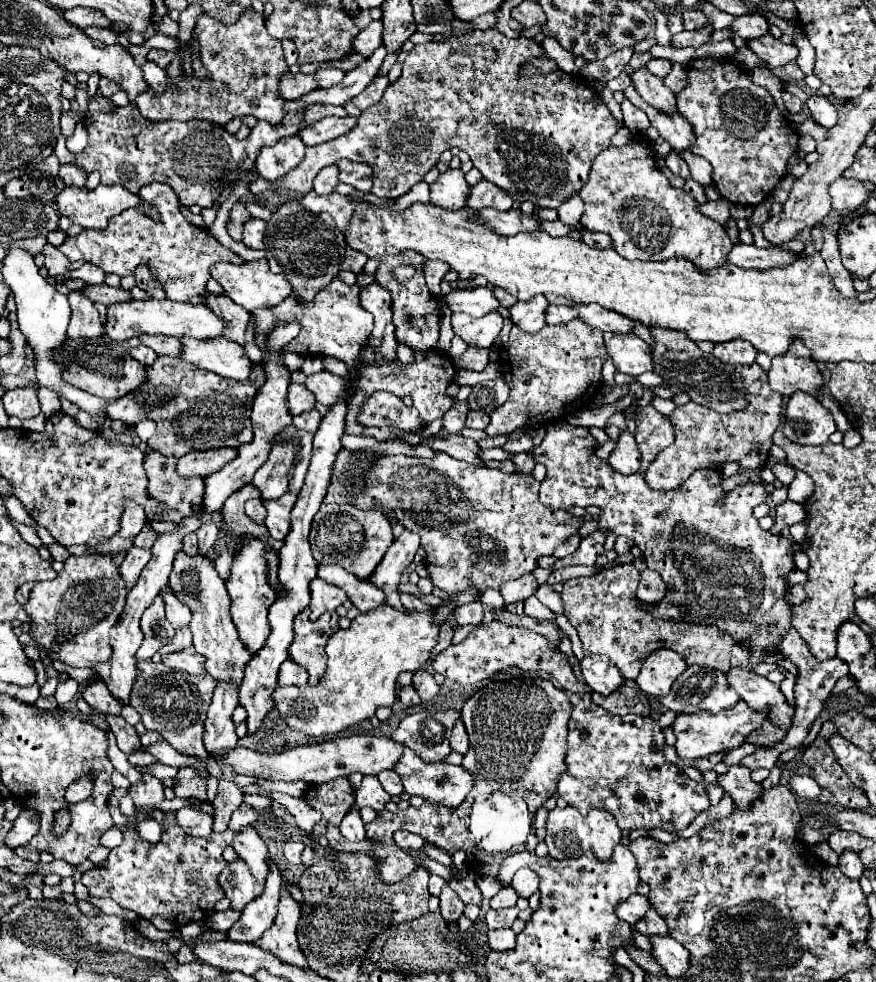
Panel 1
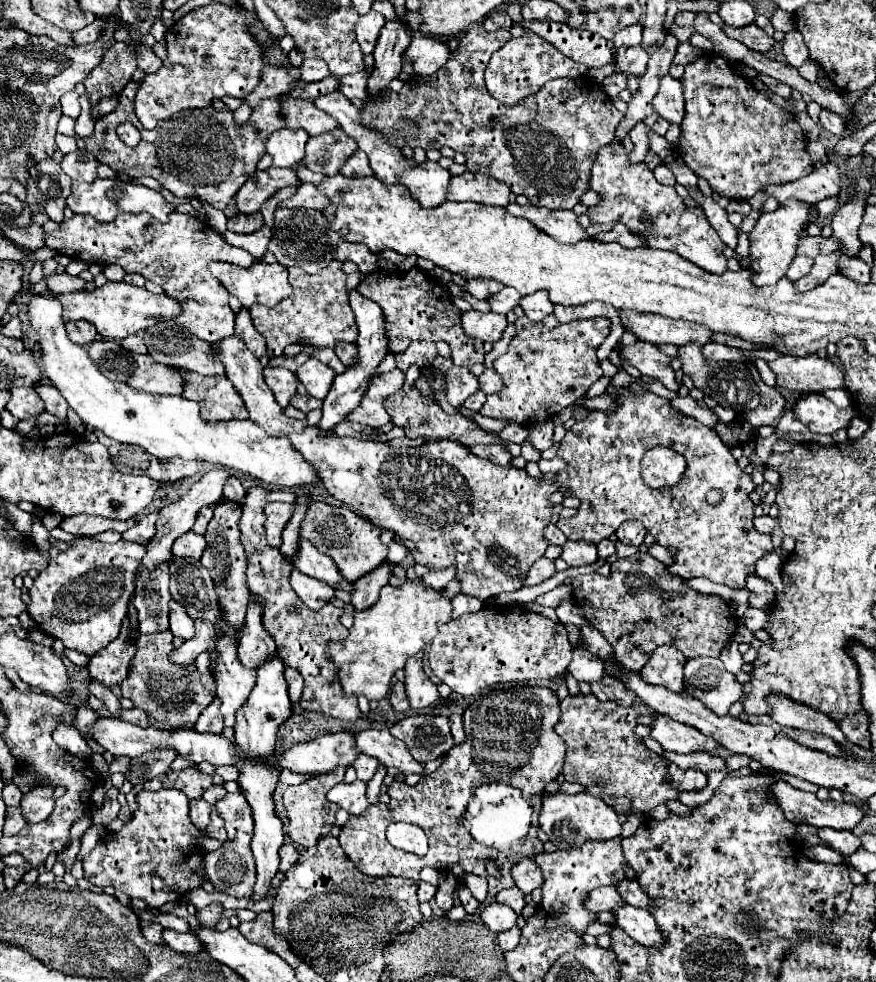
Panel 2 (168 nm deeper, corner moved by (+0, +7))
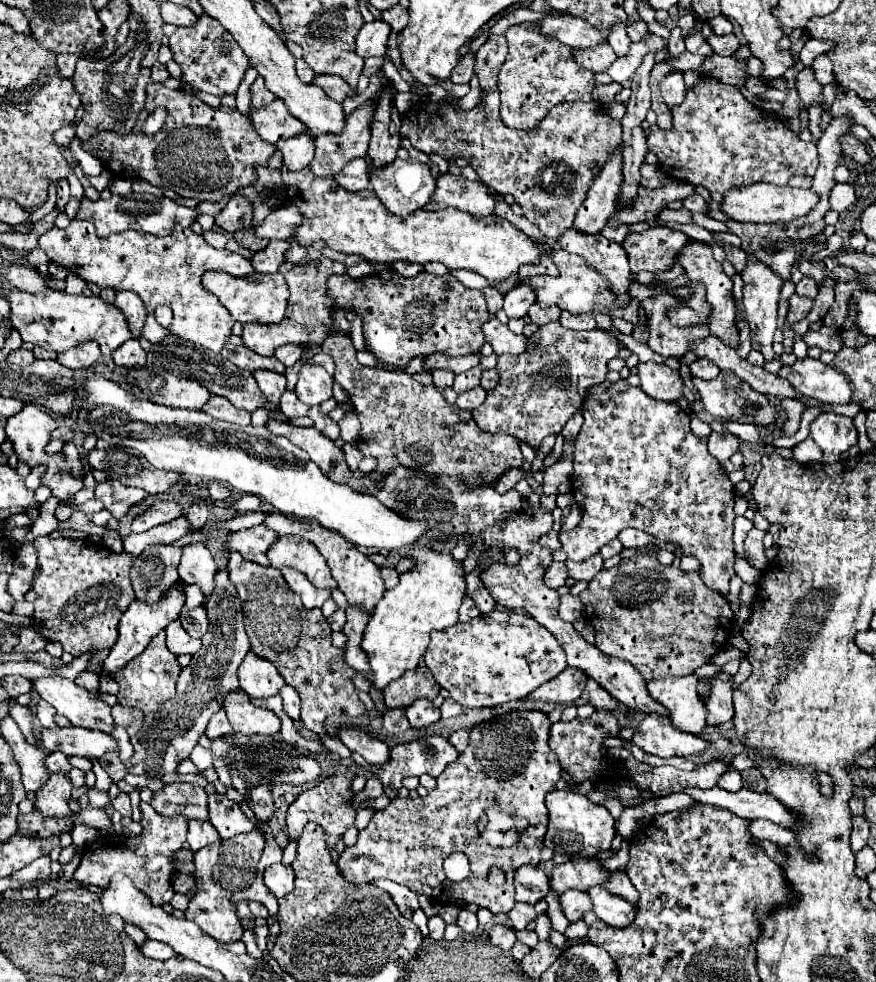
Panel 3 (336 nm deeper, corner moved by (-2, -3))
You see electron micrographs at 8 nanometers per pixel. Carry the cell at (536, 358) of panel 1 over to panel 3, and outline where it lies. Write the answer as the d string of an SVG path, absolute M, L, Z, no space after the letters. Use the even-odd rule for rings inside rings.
M558 322L544 324L532 340L536 346L528 348L526 354L502 354L498 358L496 370L500 382L496 388L488 390L486 402L478 406L472 416L482 430L514 434L518 440L538 450L542 438L560 434L564 424L582 408L584 392L606 380L608 362L618 356L620 344L600 328L574 332L562 328Z

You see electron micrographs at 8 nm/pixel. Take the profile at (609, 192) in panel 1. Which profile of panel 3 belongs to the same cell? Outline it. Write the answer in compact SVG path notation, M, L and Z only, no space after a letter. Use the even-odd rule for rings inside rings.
M690 240L676 260L680 260L680 264L682 264L682 268L688 274L692 284L700 282L700 284L706 286L706 300L710 304L710 322L708 322L710 334L716 336L718 340L722 340L726 346L736 350L738 344L740 344L740 338L738 338L738 328L736 328L736 322L734 322L734 316L736 316L734 300L730 296L732 294L732 280L724 274L722 266L712 258L712 248L702 244L702 242Z

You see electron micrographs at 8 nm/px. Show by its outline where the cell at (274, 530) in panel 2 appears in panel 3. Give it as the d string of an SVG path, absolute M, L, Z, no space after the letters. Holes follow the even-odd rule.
M258 524L248 530L234 532L224 542L224 548L226 548L226 552L240 552L244 560L256 562L260 566L268 566L270 562L266 558L266 550L268 550L270 542L274 542L274 538L278 538L278 534L274 534L272 530L266 530L266 526Z

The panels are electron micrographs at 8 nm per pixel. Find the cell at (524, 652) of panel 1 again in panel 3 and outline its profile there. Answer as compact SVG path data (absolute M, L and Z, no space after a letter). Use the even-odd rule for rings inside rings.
M490 610L466 624L458 622L442 632L432 632L424 662L436 682L466 708L486 708L520 700L566 668L566 656L548 630L542 630L528 616L500 610Z

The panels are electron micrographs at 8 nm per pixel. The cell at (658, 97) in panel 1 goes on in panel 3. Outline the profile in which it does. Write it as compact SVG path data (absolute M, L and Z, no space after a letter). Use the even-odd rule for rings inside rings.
M614 24L610 28L610 34L608 34L608 44L614 48L614 52L618 56L624 56L628 52L628 46L630 46L630 38L626 34L626 24Z

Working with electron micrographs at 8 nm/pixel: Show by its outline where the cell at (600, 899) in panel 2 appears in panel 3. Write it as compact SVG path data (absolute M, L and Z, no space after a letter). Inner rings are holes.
M566 890L560 898L560 908L564 912L564 916L570 922L576 922L582 918L584 912L590 910L590 898L586 898L586 894L582 890Z

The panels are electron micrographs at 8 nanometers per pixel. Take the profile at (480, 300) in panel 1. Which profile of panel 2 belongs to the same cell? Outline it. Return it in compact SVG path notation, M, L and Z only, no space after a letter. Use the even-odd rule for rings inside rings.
M504 288L502 292L488 298L488 306L496 314L506 314L518 304L518 300L520 300L520 294L514 288Z

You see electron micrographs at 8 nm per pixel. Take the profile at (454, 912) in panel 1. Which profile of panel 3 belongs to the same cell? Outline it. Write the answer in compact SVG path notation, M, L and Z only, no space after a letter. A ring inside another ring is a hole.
M440 916L428 918L428 936L432 940L440 940L442 934L444 934L444 928L446 928L446 924L444 924L444 920Z

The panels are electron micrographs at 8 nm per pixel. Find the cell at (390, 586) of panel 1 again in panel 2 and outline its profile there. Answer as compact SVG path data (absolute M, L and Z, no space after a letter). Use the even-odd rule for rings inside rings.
M384 560L374 572L368 572L360 580L356 580L356 592L352 592L352 604L356 610L370 608L378 600L380 588L388 584L388 578L392 576L392 562Z

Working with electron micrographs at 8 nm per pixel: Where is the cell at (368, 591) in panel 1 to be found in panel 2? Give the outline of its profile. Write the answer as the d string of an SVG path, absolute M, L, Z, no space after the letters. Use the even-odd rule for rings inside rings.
M300 538L300 552L298 552L298 556L292 560L292 564L294 564L294 568L298 568L298 570L304 572L304 574L332 584L332 588L336 588L336 590L348 590L348 592L354 590L354 584L350 584L350 582L342 576L342 572L338 570L336 562L334 562L330 556L318 552L318 550L316 550L312 544L308 544L308 540L304 540L304 538Z

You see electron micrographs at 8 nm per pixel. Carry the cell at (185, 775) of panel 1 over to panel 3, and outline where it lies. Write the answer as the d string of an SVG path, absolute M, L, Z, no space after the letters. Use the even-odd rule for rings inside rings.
M186 782L166 784L162 790L154 792L152 808L166 818L184 816L188 820L208 820L208 802L204 788Z

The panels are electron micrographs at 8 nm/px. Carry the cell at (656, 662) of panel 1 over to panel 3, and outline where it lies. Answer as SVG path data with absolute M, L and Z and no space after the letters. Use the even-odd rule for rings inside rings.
M658 678L648 684L650 696L670 712L672 726L698 736L706 726L706 708L698 696L698 678Z

